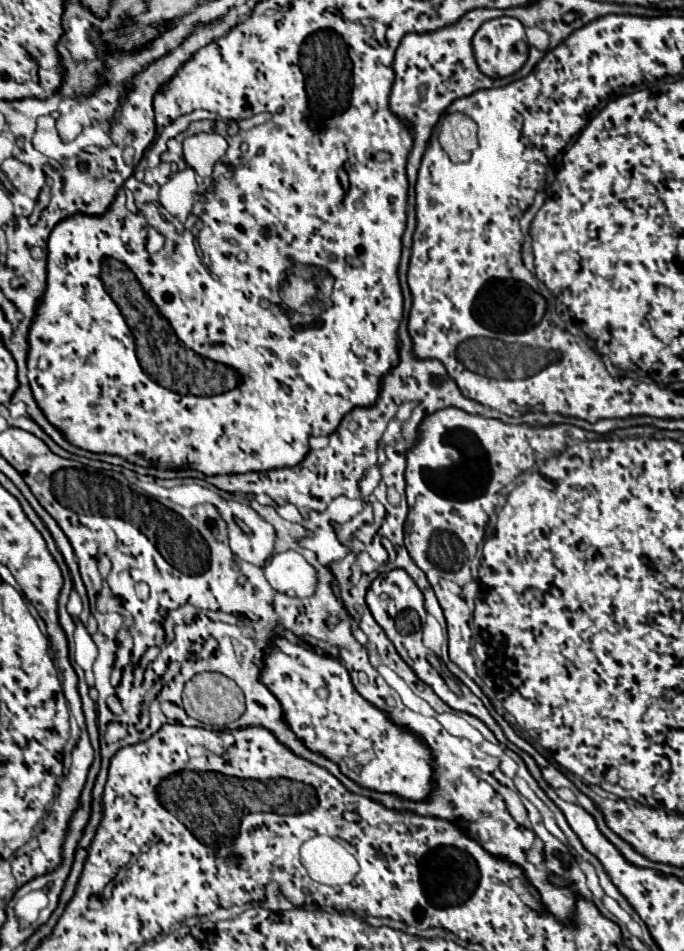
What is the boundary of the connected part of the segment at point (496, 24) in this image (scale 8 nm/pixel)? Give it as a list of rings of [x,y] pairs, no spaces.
[[[501,16],[501,18],[495,18],[491,22],[485,22],[485,26],[479,28],[479,32],[475,34],[475,38],[472,40],[479,70],[489,74],[491,78],[505,78],[505,76],[515,74],[527,60],[529,44],[525,40],[527,40],[525,28],[517,18]]]

